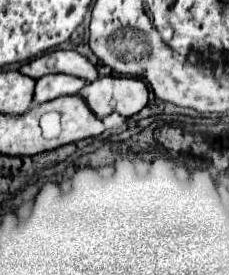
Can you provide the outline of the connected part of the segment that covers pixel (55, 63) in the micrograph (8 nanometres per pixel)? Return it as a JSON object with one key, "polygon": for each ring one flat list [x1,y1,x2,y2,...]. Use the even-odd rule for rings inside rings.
{"polygon":[[51,50,45,52,41,56,37,56,35,60,23,64,19,68,19,72,31,76,31,78,41,78,45,74,71,74,71,76,79,76,87,82,93,82,99,72,97,68,77,50]]}

